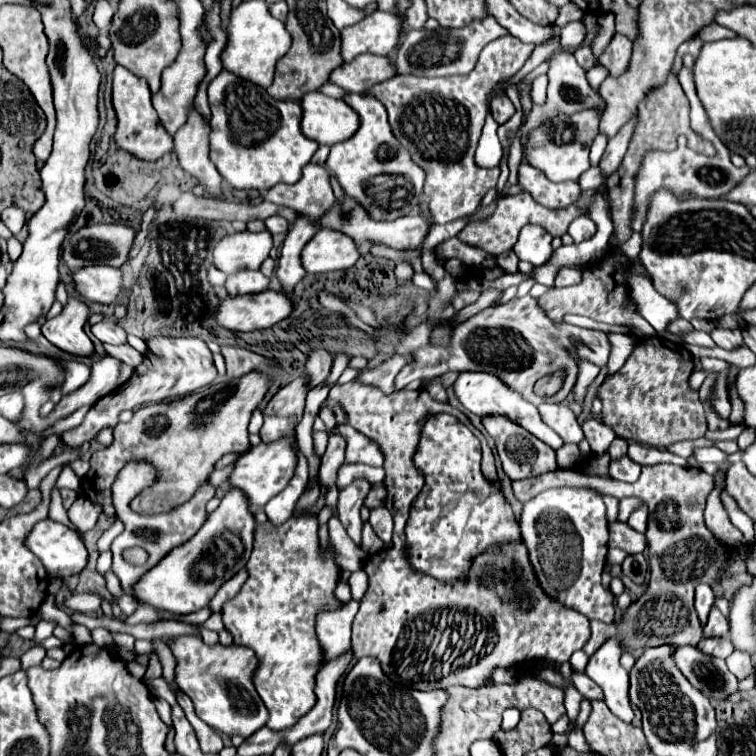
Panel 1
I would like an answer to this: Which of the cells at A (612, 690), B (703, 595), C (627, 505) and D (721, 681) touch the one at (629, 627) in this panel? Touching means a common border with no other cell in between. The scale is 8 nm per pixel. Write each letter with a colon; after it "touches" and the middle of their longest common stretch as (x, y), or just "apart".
A: touches (606, 639)
B: touches (693, 602)
C: touches (632, 496)
D: touches (685, 644)

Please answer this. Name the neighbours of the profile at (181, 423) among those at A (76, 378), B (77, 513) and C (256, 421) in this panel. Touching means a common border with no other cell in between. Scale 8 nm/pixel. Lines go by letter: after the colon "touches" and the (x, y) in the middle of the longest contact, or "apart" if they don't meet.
A: apart
B: touches (99, 503)
C: touches (249, 420)

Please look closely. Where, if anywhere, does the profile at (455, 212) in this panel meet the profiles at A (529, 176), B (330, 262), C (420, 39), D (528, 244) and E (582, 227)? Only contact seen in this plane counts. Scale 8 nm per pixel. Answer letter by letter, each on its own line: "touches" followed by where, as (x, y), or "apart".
A: apart
B: apart
C: touches (455, 75)
D: apart
E: apart

